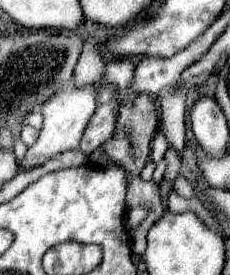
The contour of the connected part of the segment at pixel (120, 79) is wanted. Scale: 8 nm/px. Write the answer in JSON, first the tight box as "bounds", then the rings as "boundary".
{"bounds":[107,60,135,90],"boundary":[[[117,60],[117,62],[109,62],[107,64],[107,80],[111,84],[117,84],[121,90],[125,90],[127,86],[131,86],[131,78],[133,78],[133,70],[135,66],[127,60]]]}

